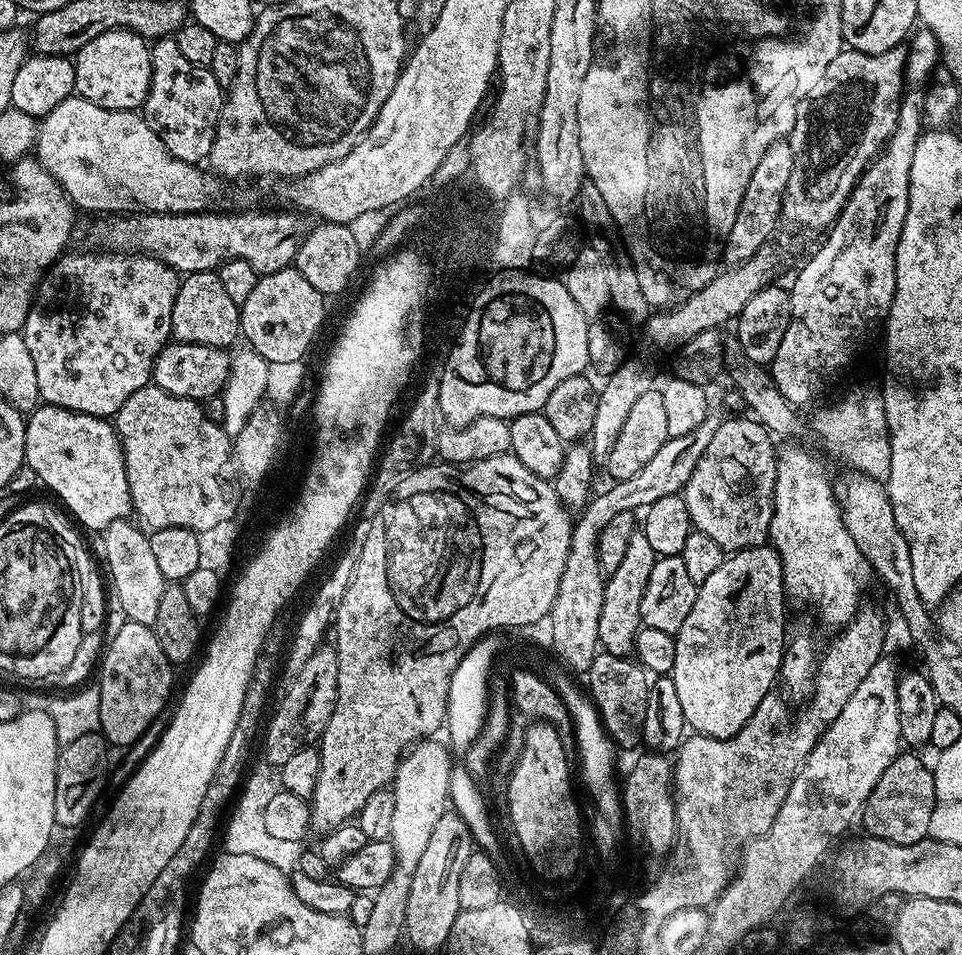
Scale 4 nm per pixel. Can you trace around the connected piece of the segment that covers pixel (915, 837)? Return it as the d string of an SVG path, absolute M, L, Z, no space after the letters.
M901 751L900 755L894 758L894 762L890 762L890 766L886 766L886 774L882 774L882 778L878 778L878 786L874 786L874 790L868 795L868 801L864 803L862 809L863 831L867 835L895 844L913 844L919 840L929 839L930 814L934 810L936 787L932 777L932 768L924 765L923 758L915 756L912 752L915 751Z

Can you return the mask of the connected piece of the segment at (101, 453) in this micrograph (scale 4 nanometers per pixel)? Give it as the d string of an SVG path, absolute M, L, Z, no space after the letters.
M41 403L32 409L24 426L24 462L61 500L60 504L71 513L77 525L85 524L99 530L110 526L110 522L125 519L132 512L128 479L124 476L124 457L113 425L107 419Z

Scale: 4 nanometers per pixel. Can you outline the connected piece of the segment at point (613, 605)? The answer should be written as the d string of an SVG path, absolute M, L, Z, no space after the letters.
M643 531L633 532L630 544L626 546L626 554L623 555L622 562L618 562L618 570L611 572L604 582L602 614L598 614L599 647L603 651L626 657L631 657L635 653L636 631L642 626L640 623L642 594L657 558L654 546L646 542Z

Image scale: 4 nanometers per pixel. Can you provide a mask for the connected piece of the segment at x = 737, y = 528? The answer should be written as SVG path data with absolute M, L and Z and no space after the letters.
M747 415L737 420L721 419L714 438L694 466L682 493L686 510L690 510L692 527L697 532L707 534L726 554L740 552L744 548L759 548L768 540L768 526L772 517L772 495L776 477L777 449L772 449L773 437L757 420Z

